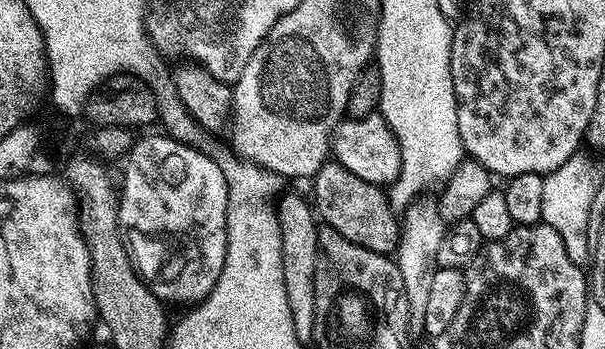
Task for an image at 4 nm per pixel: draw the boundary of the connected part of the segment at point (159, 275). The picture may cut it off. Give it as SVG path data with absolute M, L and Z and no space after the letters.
M168 135L161 137L142 136L139 139L139 147L133 147L135 155L127 155L125 165L125 182L119 185L119 204L117 206L117 223L121 226L121 240L125 242L126 249L129 250L129 259L133 262L133 268L137 271L137 276L149 286L153 294L162 301L170 303L174 301L177 305L192 306L194 303L204 301L206 295L215 287L219 279L219 271L223 271L223 259L225 258L225 180L223 171L215 167L207 155L203 155L198 149L192 149L190 145L181 145Z

